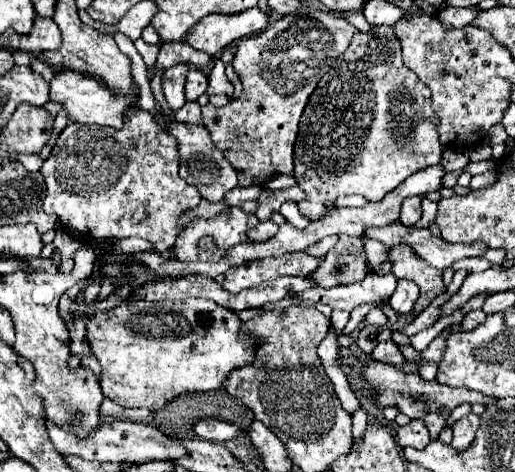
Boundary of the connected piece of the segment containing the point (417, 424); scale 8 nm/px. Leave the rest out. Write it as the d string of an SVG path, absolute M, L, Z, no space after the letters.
M412 419L408 425L398 429L398 443L402 447L416 447L416 449L424 449L426 443L430 441L430 433L428 427L422 423L422 419Z

